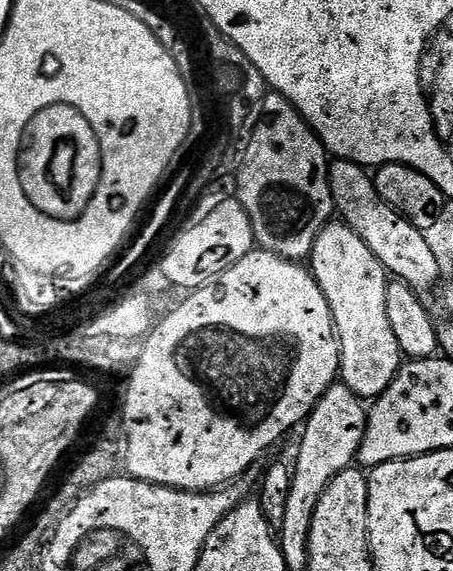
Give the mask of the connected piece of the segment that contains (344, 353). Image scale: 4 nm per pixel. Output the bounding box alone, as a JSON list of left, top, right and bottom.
[308,219,404,399]

